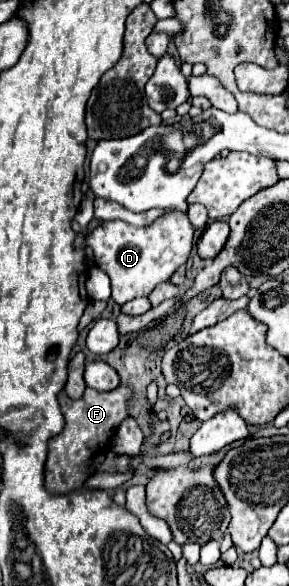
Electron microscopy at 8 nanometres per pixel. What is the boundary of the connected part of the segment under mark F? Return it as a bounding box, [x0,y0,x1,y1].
[43,386,131,494]

